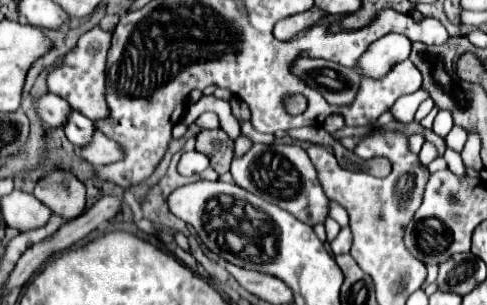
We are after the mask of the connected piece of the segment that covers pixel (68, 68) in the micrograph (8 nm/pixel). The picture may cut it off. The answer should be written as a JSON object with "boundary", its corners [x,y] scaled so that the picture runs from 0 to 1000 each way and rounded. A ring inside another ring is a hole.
{"boundary":[[[195,85],[191,98],[170,111],[166,131],[158,138],[158,151],[133,184],[133,210],[105,230],[105,243],[97,256],[101,295],[109,308],[138,328],[150,361],[166,367],[170,380],[179,380],[191,400],[224,387],[224,348],[216,328],[216,190],[220,190],[220,164],[228,151],[228,118],[232,118],[232,105],[220,105],[207,85]]]}

